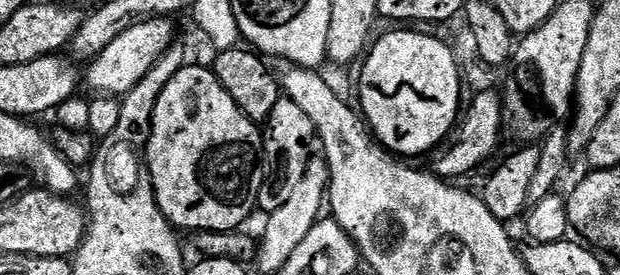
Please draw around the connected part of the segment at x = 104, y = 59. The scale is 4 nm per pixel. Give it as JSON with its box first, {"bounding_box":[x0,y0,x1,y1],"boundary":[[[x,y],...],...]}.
{"bounding_box":[84,18,175,98],"boundary":[[[151,18],[124,30],[120,38],[114,39],[99,56],[89,61],[90,69],[84,72],[85,87],[87,84],[94,94],[106,98],[121,98],[131,92],[136,82],[140,82],[140,78],[144,78],[144,74],[148,74],[148,70],[152,70],[155,62],[175,43],[174,22],[170,18]]]}

